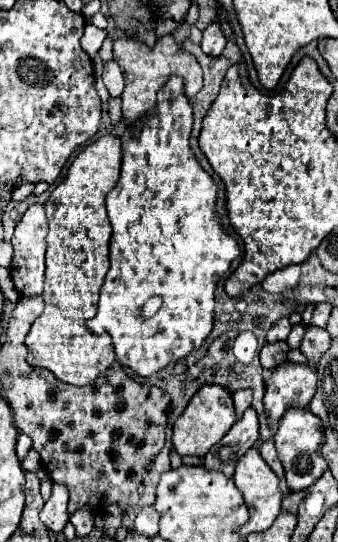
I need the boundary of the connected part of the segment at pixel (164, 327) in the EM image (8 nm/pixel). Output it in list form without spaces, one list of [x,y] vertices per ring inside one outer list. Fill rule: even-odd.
[[[173,74],[157,92],[155,110],[131,124],[121,136],[121,178],[105,198],[105,208],[113,226],[109,244],[111,268],[101,288],[99,310],[93,320],[87,320],[87,328],[95,334],[109,334],[115,344],[117,360],[139,376],[157,374],[205,342],[215,318],[215,286],[241,252],[237,240],[225,232],[215,212],[219,188],[217,182],[199,166],[189,146],[191,126],[193,110],[183,92],[183,80]],[[155,294],[163,298],[163,306],[151,318],[145,318],[143,306]]]

